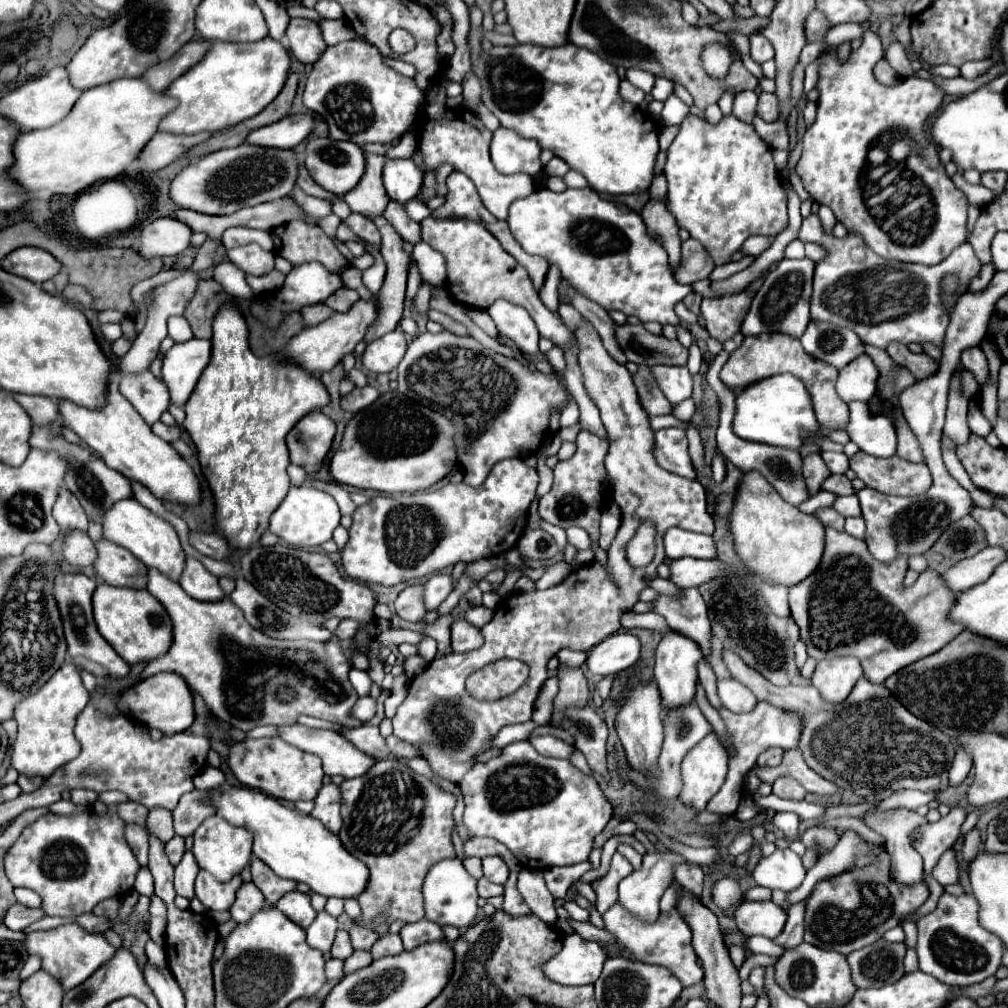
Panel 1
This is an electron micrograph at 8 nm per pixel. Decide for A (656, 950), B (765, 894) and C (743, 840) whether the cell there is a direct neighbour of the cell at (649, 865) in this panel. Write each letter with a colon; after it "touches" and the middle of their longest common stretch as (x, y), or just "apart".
A: touches (634, 916)
B: apart
C: apart

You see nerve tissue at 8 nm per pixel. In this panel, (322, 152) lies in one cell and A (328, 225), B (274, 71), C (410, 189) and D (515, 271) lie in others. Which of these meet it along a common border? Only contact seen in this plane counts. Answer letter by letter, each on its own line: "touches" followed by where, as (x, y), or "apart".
A: apart
B: apart
C: apart
D: apart

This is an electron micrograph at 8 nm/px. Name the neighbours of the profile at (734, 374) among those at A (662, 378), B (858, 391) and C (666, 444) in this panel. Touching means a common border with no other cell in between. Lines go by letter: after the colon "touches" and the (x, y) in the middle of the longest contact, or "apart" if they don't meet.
A: apart
B: touches (837, 391)
C: apart

